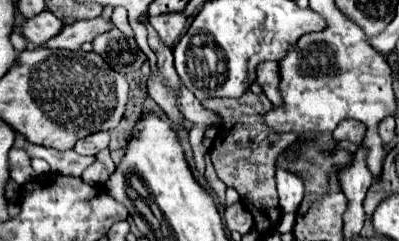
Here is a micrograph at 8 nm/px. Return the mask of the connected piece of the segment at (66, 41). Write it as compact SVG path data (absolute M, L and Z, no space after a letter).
M102 16L92 20L78 20L72 26L64 26L58 36L48 40L48 48L66 48L66 50L80 50L84 42L92 42L96 36L110 32L114 28L112 20Z

